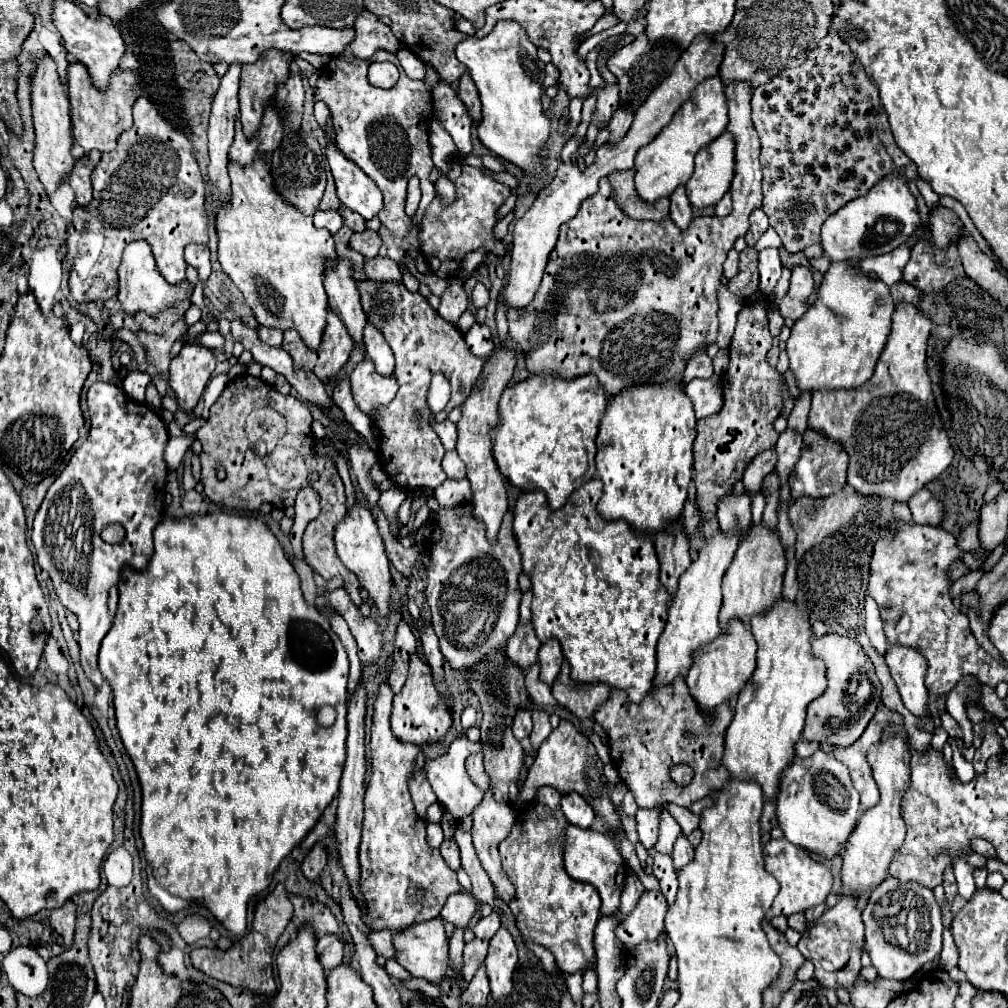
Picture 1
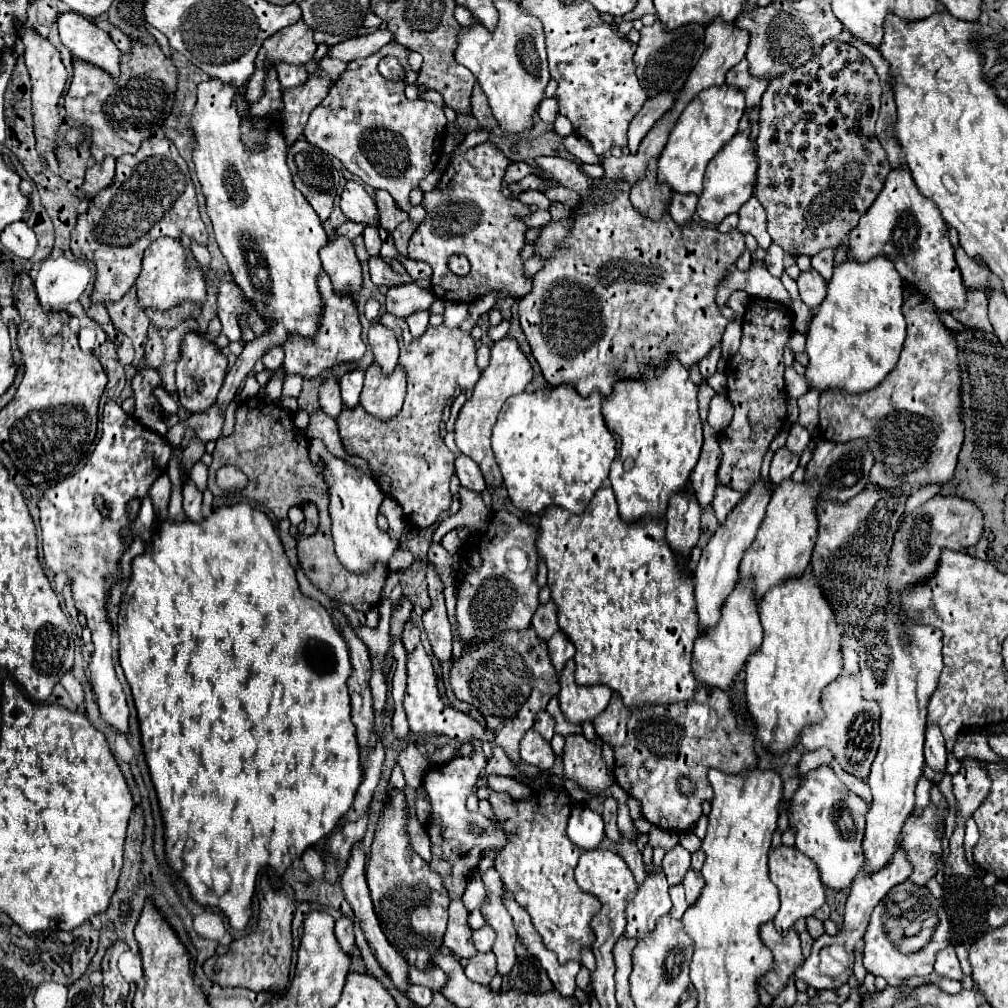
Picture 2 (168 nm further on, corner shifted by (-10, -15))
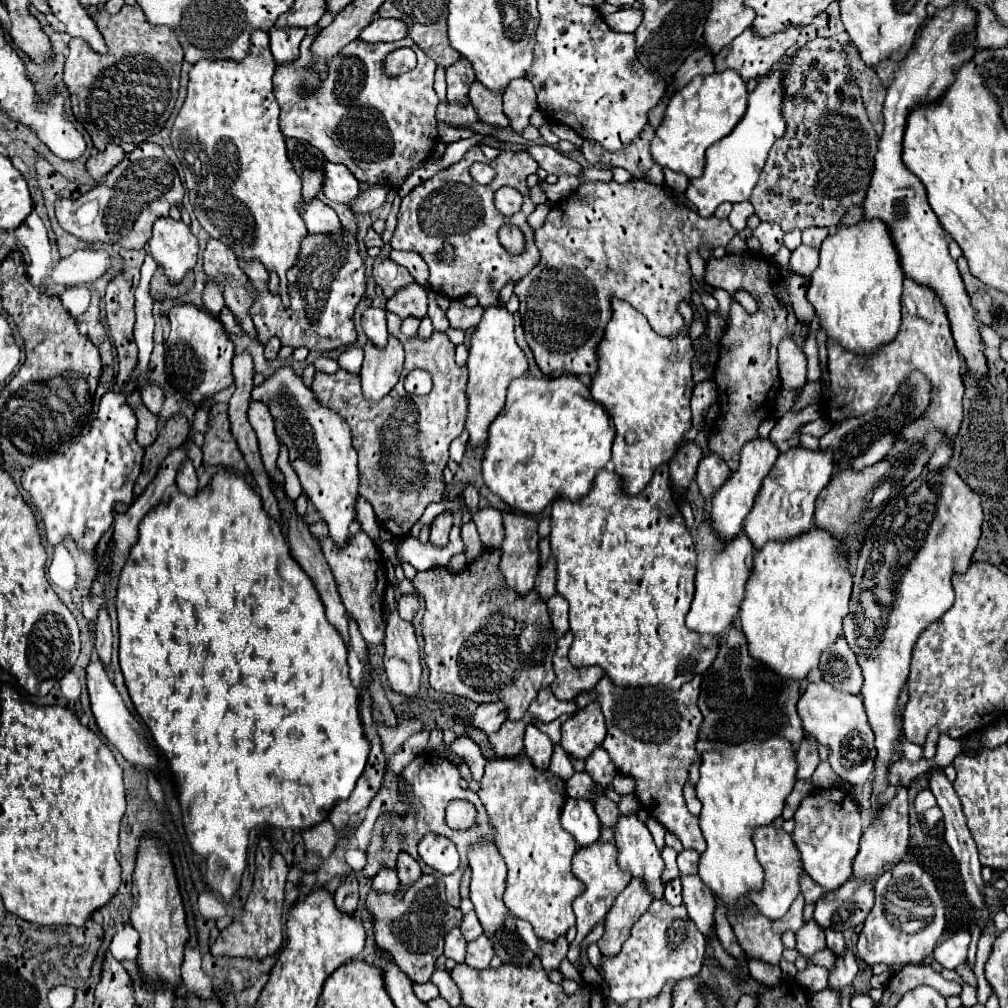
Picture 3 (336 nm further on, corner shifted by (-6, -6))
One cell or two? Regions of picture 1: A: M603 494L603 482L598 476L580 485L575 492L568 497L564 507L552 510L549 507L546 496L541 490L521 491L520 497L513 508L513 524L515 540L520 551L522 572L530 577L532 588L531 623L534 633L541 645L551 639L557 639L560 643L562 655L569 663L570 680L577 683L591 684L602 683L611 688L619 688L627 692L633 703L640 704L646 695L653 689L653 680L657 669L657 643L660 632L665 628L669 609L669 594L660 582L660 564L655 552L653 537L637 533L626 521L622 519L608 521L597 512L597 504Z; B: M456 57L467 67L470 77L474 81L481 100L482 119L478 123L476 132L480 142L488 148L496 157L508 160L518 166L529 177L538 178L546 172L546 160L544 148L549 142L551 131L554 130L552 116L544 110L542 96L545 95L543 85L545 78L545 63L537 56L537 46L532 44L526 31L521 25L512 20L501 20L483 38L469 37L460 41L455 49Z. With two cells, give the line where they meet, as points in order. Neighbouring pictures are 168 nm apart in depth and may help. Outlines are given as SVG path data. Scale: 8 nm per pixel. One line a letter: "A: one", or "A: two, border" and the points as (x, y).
A: one
B: one

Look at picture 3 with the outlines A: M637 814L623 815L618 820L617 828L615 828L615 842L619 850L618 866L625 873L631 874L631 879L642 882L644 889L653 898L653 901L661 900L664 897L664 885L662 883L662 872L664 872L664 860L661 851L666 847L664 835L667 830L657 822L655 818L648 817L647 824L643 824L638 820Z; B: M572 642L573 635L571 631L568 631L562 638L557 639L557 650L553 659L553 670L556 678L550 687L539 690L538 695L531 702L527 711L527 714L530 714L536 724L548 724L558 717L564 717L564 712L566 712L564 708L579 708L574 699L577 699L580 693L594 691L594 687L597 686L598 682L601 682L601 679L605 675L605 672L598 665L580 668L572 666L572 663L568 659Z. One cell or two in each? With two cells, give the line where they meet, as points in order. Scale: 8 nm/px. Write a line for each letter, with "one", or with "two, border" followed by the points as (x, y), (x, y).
A: two, border (644, 825), (647, 827), (655, 846), (660, 851)
B: two, border (549, 687), (555, 697), (573, 701)

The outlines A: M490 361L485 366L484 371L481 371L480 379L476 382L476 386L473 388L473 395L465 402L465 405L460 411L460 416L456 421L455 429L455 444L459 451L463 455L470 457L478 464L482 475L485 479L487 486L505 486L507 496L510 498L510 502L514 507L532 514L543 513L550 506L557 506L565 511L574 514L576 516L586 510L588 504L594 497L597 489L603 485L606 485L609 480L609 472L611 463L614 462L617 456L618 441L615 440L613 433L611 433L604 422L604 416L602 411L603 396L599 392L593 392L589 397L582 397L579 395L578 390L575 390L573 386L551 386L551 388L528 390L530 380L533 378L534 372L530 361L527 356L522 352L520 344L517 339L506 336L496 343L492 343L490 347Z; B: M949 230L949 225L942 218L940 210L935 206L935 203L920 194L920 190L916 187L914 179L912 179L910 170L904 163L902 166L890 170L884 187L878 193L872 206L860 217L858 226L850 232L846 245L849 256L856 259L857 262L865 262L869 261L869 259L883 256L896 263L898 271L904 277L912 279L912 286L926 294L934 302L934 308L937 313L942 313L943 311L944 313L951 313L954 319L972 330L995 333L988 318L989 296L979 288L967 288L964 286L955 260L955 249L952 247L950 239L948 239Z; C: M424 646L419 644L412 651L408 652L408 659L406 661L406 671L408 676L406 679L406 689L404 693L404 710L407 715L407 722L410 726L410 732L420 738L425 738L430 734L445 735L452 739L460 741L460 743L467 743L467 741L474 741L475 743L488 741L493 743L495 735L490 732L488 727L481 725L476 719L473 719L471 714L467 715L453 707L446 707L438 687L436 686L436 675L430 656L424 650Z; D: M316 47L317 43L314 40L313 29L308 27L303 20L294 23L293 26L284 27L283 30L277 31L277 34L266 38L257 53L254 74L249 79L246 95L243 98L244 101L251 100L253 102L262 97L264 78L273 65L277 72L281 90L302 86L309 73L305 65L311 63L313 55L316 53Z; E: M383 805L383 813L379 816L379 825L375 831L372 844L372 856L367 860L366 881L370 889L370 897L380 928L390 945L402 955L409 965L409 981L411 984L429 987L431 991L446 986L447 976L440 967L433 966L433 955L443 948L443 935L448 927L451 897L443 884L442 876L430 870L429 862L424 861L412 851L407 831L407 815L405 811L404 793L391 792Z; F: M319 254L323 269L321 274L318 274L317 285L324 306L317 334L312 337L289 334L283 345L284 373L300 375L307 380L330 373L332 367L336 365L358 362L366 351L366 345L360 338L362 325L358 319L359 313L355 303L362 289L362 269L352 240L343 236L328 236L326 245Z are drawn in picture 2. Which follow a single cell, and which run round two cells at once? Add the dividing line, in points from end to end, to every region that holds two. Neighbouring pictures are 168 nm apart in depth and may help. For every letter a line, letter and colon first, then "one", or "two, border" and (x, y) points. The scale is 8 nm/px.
A: two, border (527, 390), (513, 394), (502, 405), (491, 430), (490, 446), (502, 484)
B: two, border (967, 288), (965, 305), (961, 310), (955, 310), (953, 313)
C: one
D: two, border (273, 64), (276, 61), (284, 61), (304, 66)
E: two, border (409, 966), (414, 966), (420, 970), (426, 970), (433, 966)
F: two, border (323, 268), (336, 290), (347, 291), (355, 299)

